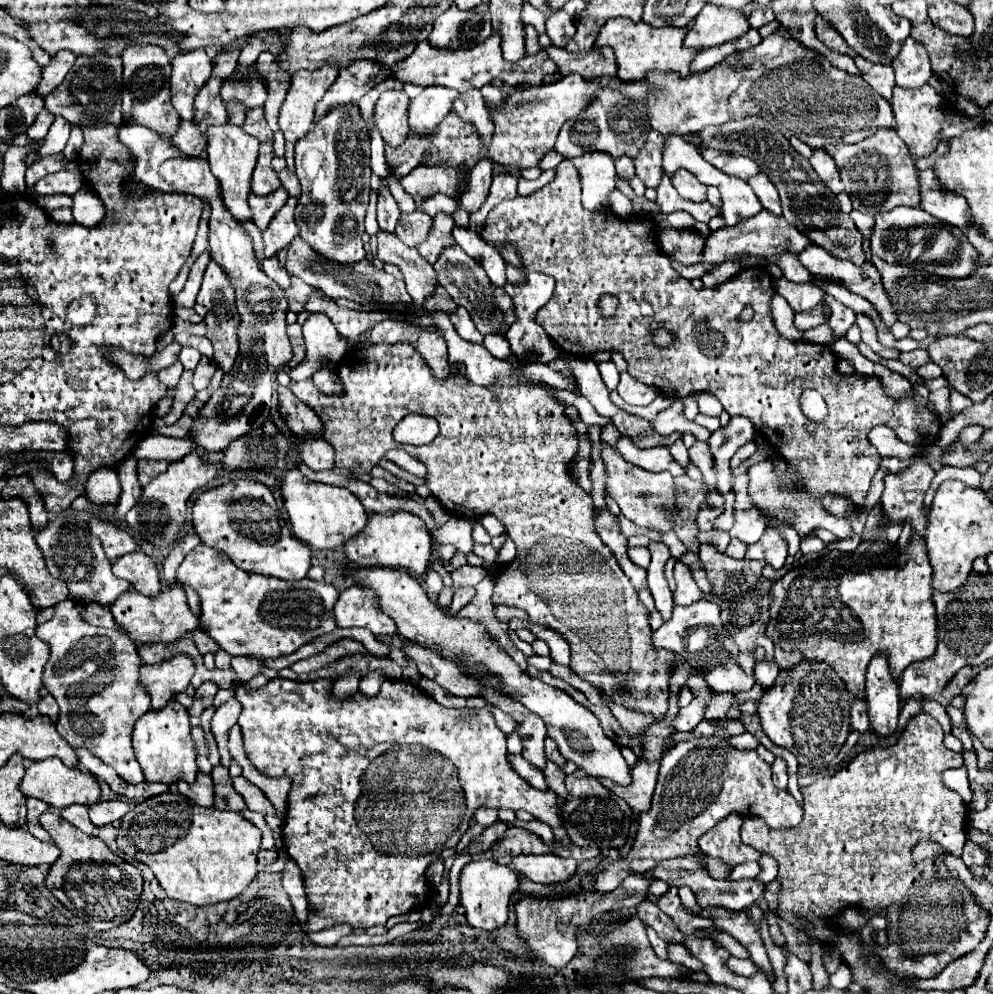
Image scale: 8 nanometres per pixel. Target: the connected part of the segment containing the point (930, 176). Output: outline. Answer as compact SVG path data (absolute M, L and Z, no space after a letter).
M932 169L918 171L918 179L920 179L920 207L938 221L942 223L946 221L950 225L960 227L962 231L968 231L970 225L966 221L968 213L966 199L952 193L942 193L938 189L936 175Z

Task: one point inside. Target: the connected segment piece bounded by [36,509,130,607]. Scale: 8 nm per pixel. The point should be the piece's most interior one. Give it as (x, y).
(72, 553)

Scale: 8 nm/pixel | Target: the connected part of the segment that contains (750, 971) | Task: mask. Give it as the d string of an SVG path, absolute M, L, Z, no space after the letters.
M730 957L730 959L726 961L726 967L728 967L732 973L742 975L742 977L752 977L752 975L758 971L758 967L756 967L750 959L736 959L736 957Z

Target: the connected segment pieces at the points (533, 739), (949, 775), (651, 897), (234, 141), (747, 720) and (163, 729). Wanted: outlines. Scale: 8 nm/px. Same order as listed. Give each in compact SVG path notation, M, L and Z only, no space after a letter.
M486 687L484 699L490 701L494 707L500 707L504 713L510 713L512 719L516 721L516 733L522 737L522 757L538 767L540 771L546 765L546 755L544 752L544 739L547 736L545 723L538 715L528 713L526 707L520 707L520 703L506 699L506 695L500 695L500 691L494 691L498 687Z
M960 767L960 769L946 769L942 773L942 783L949 789L960 793L960 797L964 799L964 802L970 806L972 799L972 792L966 775L966 767Z
M654 881L652 885L650 885L650 889L648 889L648 895L646 895L646 901L650 901L650 903L656 903L656 899L664 893L668 889L668 885L664 883L664 881Z
M212 125L208 127L208 161L210 169L224 185L224 205L234 215L236 221L248 221L252 219L250 207L248 207L248 195L252 191L252 171L256 167L258 157L258 139L244 133L242 127L228 127L228 125Z
M744 713L742 717L740 717L740 721L746 725L746 731L750 731L766 749L770 749L772 751L772 743L770 743L770 739L764 735L764 731L762 731L762 727L760 727L760 721L756 719L756 715L750 715L750 713Z
M172 699L166 707L158 711L148 711L148 715L142 715L136 721L134 727L134 753L136 761L140 763L146 781L150 783L178 783L178 781L188 781L192 783L198 775L198 765L196 765L196 747L190 735L190 715L188 711Z

